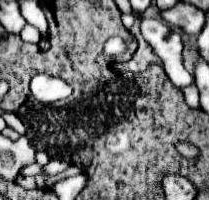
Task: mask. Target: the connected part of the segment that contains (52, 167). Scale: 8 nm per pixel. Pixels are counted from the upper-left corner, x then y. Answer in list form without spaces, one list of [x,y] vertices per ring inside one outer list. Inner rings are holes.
[[[52,159],[45,167],[43,167],[44,172],[47,174],[55,175],[61,173],[68,168],[70,161],[65,159]]]

